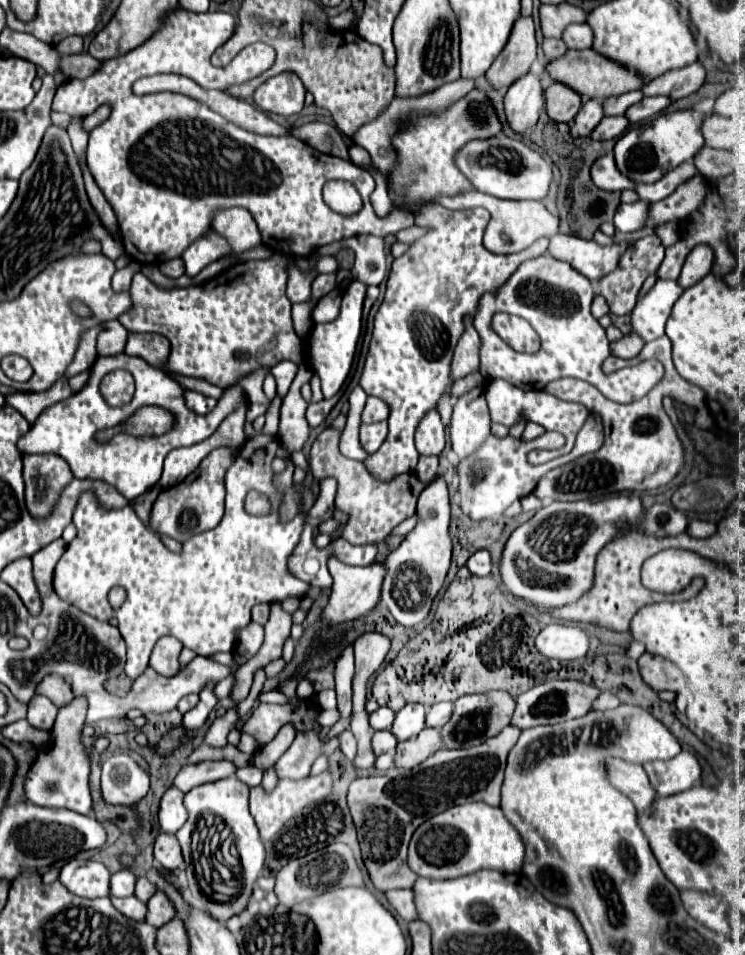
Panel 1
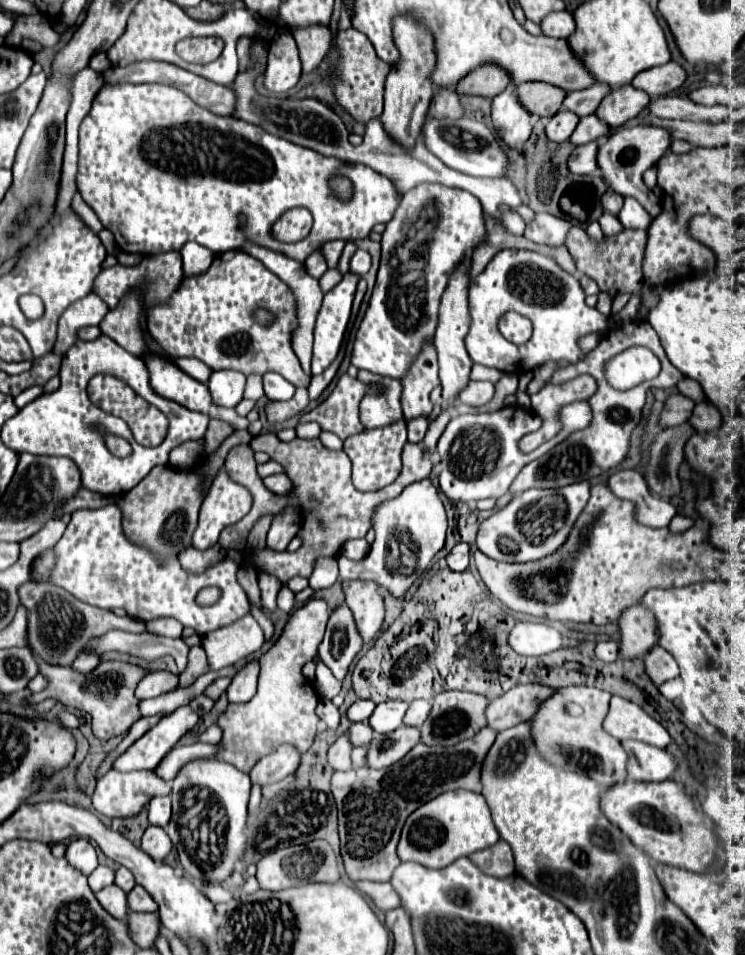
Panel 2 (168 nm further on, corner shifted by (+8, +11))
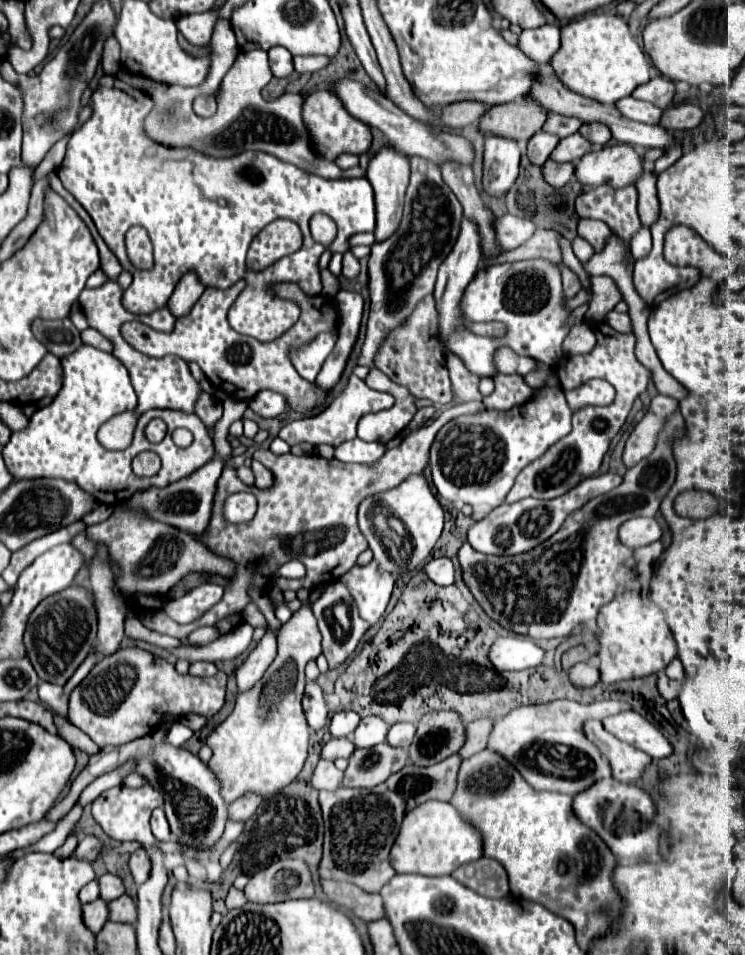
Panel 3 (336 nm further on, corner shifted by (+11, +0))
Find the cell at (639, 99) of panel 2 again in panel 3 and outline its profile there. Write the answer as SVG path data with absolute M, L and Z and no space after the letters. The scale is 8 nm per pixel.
M590 122L590 124L582 124L582 128L578 130L586 140L590 140L596 148L606 146L612 140L612 132L606 124L602 122Z

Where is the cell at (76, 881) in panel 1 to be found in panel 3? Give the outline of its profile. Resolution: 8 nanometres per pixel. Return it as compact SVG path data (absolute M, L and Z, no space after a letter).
M84 836L84 838L80 840L74 856L76 856L78 860L82 860L82 862L94 862L94 858L96 858L98 852L100 852L100 848L102 848L102 846L100 846L100 842L98 842L94 836Z

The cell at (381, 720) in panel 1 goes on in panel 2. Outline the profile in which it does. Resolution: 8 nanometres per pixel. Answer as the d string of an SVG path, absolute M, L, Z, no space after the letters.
M357 699L349 709L347 709L347 717L349 721L357 723L357 721L367 721L369 719L369 713L373 713L375 709L375 703L373 701L363 701L363 699Z

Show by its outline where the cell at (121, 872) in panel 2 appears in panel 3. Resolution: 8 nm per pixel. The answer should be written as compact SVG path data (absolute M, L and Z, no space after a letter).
M104 874L102 878L98 878L98 884L100 884L100 898L104 898L106 902L116 900L118 896L122 896L126 892L122 880L114 874Z

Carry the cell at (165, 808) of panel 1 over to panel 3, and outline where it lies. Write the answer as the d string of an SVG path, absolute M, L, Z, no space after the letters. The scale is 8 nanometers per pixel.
M156 808L152 812L150 826L152 826L152 834L156 836L156 840L160 840L160 842L170 840L170 828L168 828L168 820L164 816L164 808Z

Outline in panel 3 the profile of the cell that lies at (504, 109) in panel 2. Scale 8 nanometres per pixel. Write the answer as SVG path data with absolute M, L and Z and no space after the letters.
M488 134L484 146L484 188L492 196L504 196L518 176L520 146L510 138Z

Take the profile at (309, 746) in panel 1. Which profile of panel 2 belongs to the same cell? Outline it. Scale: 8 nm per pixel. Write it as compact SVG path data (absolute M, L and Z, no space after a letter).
M283 745L269 757L263 757L261 761L257 761L257 765L249 773L251 785L263 787L263 785L271 785L271 783L285 779L289 773L293 773L297 769L299 759L301 759L301 755L297 755L297 751L293 747Z

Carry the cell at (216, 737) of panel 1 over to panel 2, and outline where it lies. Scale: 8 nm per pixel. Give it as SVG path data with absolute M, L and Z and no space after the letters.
M257 659L249 661L245 667L241 667L237 671L237 675L233 677L233 681L231 681L229 689L227 689L229 703L245 703L255 695L259 671L261 671L261 665L259 665Z

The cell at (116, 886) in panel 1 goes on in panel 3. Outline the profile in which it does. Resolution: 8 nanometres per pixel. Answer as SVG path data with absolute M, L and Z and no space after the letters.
M92 880L90 884L86 884L80 890L80 900L82 900L82 904L86 904L86 902L94 902L96 898L100 898L100 888L98 888L98 882Z

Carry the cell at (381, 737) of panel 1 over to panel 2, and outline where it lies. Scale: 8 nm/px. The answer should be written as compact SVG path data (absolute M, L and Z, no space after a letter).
M353 723L349 727L349 741L353 747L363 747L373 739L373 731L367 723Z

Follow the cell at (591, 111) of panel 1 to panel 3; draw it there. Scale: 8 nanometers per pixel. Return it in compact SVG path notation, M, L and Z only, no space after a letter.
M542 130L536 132L528 142L528 158L530 158L530 162L542 166L550 158L550 154L558 146L558 142L560 142L558 136L554 136L550 132L542 132Z

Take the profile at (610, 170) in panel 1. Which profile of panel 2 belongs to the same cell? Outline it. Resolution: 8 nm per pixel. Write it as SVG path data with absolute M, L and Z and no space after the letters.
M593 141L587 145L575 147L567 159L567 167L575 175L589 175L597 171L597 143Z

